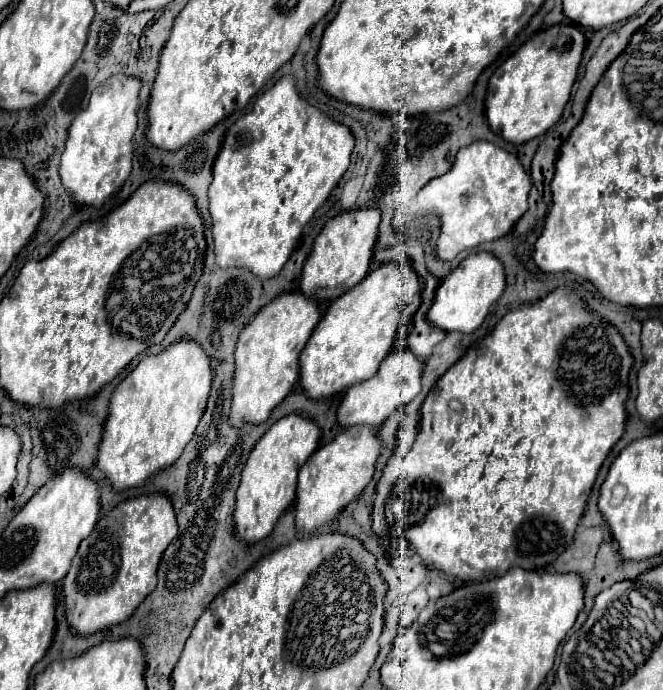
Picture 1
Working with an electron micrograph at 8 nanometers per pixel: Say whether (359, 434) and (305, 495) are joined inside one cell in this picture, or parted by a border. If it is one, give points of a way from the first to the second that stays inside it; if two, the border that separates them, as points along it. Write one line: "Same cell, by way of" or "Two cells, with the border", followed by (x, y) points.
Same cell, by way of (347, 474), (307, 497)

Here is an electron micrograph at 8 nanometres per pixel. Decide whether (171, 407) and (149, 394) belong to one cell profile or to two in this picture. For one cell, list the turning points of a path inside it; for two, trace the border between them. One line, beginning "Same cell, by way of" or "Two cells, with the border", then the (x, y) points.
Same cell, by way of (158, 402)

